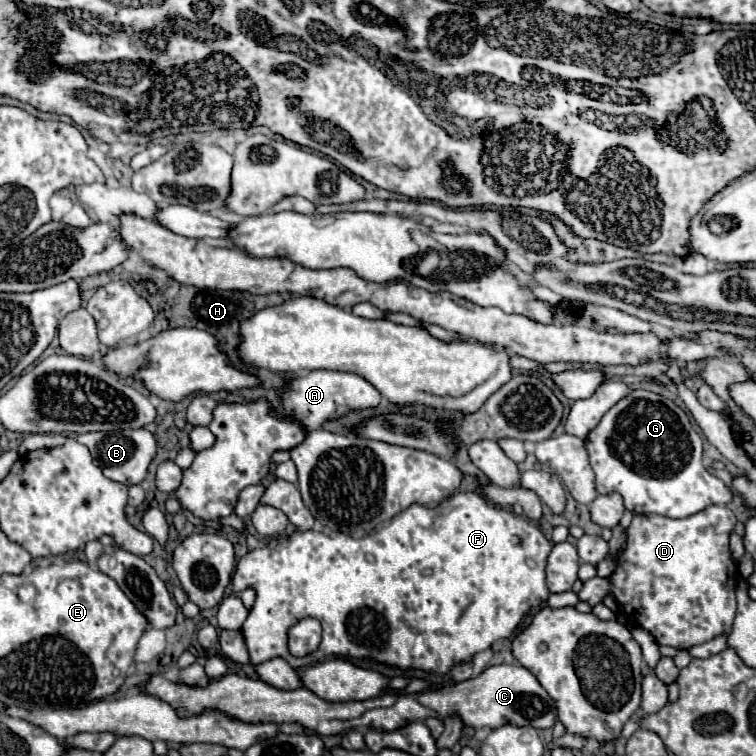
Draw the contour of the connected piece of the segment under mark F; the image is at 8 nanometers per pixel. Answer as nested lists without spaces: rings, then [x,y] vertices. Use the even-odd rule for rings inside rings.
[[[477,492],[453,494],[435,510],[413,504],[383,530],[359,540],[345,534],[329,538],[321,532],[293,532],[291,536],[273,538],[265,548],[247,552],[233,576],[235,592],[249,586],[257,592],[255,604],[241,626],[249,662],[251,666],[259,666],[281,656],[293,668],[303,668],[317,660],[345,656],[373,658],[403,670],[421,668],[445,674],[461,660],[471,660],[477,652],[487,650],[495,640],[513,636],[531,607],[547,600],[550,592],[545,568],[549,552],[551,542],[539,528],[491,504]],[[309,616],[317,618],[323,626],[321,646],[307,658],[293,658],[287,650],[287,630]]]

